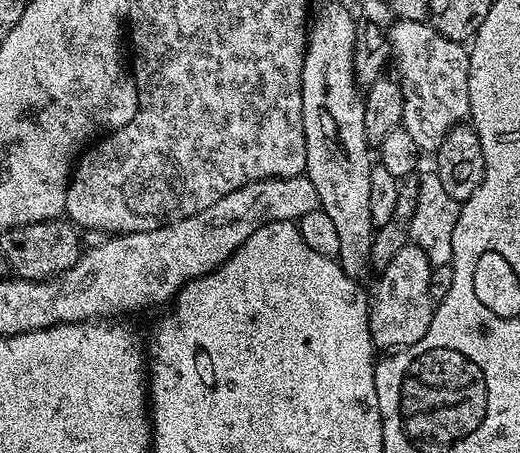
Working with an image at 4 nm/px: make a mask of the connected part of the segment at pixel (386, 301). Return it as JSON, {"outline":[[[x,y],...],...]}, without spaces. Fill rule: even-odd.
{"outline":[[[405,244],[394,255],[385,259],[381,267],[382,275],[374,286],[374,294],[370,298],[370,335],[375,347],[382,352],[402,350],[406,346],[416,344],[416,340],[424,340],[424,332],[432,324],[434,307],[428,280],[432,269],[424,248],[413,244]]]}

